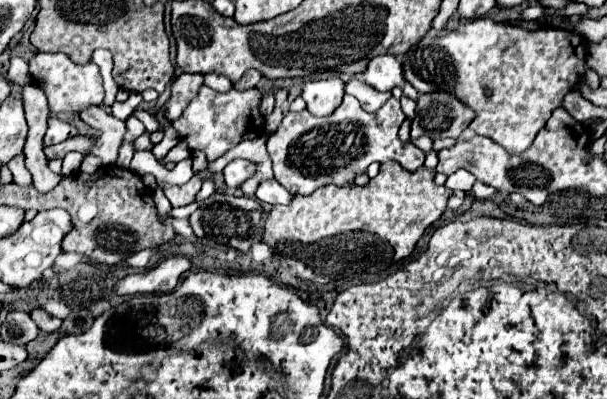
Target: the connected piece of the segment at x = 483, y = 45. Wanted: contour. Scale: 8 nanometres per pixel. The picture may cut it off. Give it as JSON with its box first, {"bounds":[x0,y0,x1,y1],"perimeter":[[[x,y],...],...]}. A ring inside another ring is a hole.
{"bounds":[401,16,585,152],"perimeter":[[[481,16],[469,20],[467,24],[457,26],[449,34],[435,36],[427,44],[427,36],[423,36],[401,60],[405,80],[417,92],[429,90],[449,90],[457,94],[469,108],[477,110],[477,118],[469,124],[481,136],[487,136],[501,144],[509,152],[523,152],[533,144],[537,132],[545,126],[551,112],[559,108],[561,98],[569,94],[577,82],[581,82],[585,74],[585,42],[575,38],[565,30],[555,28],[539,28],[535,32],[527,32],[521,28],[505,26],[503,22],[495,22],[491,16]],[[485,88],[491,88],[491,96],[485,96]]]}

